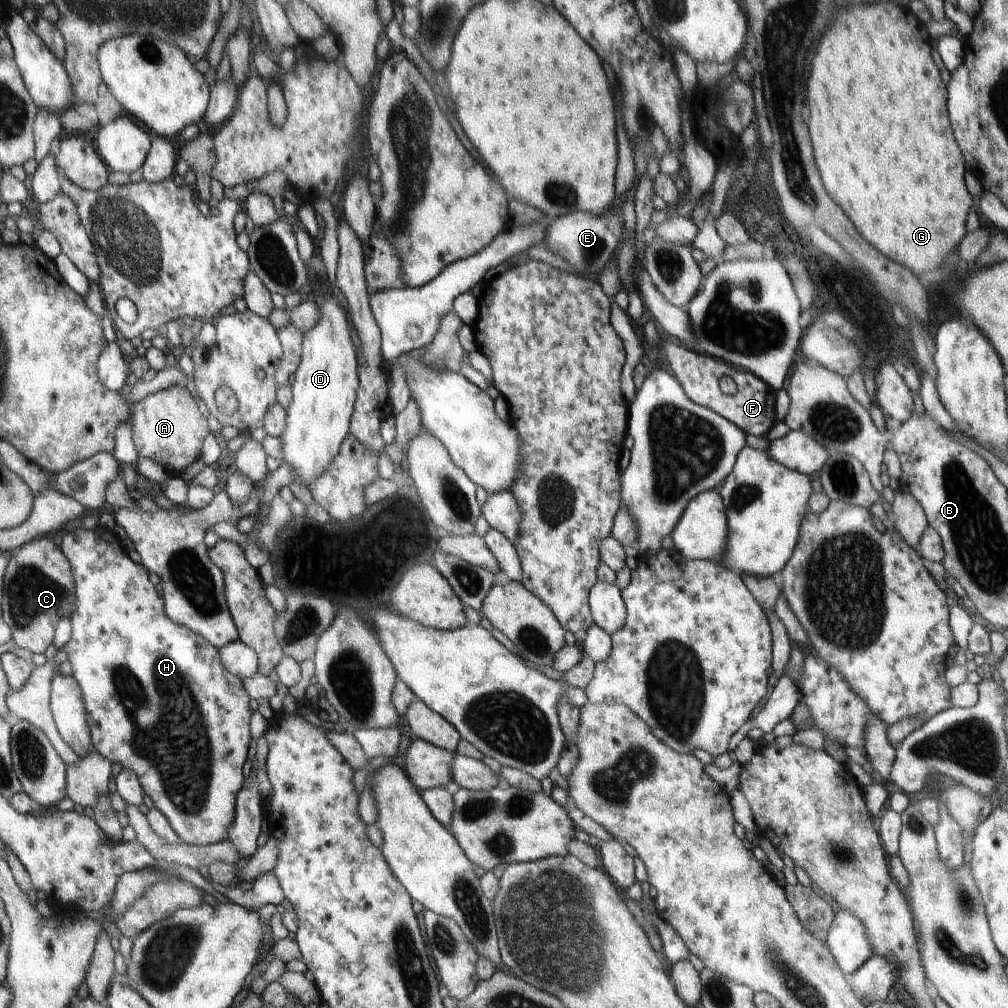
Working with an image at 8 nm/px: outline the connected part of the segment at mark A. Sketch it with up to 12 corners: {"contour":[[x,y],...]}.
{"contour":[[187,388],[130,405],[137,454],[180,476],[210,434]]}

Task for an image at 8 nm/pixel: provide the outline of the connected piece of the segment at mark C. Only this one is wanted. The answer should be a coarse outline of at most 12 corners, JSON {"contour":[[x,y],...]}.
{"contour":[[46,537],[21,546],[3,578],[16,646],[48,654],[76,610],[76,584]]}

